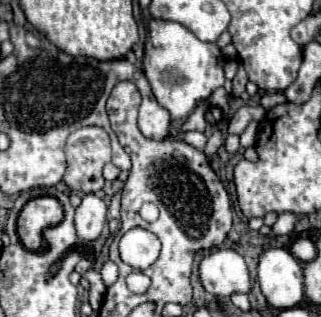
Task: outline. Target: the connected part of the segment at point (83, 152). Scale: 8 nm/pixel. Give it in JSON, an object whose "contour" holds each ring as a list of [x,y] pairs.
{"contour":[[[81,127],[65,143],[67,171],[63,183],[79,195],[103,189],[103,167],[111,161],[109,135],[101,127]]]}

